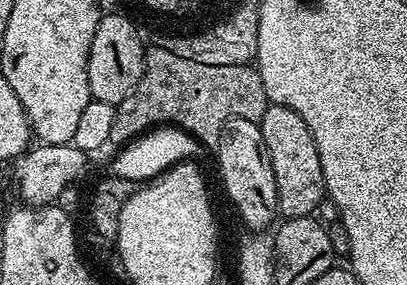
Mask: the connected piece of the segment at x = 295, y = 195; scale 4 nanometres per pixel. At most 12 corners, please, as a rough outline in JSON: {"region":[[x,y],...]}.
{"region":[[269,104],[258,125],[277,211],[315,215],[326,191],[314,136],[294,108]]}

